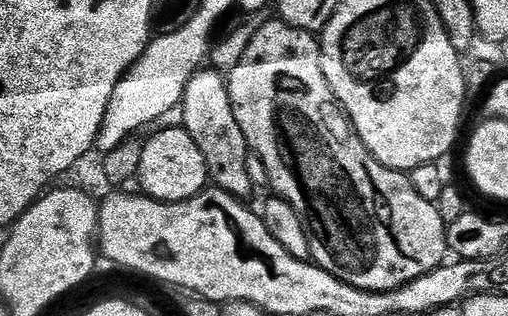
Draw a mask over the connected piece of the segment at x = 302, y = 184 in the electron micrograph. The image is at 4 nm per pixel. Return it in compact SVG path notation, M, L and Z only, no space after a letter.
M279 19L266 22L261 29L257 28L253 32L238 67L234 67L234 71L227 74L226 80L234 119L238 119L238 127L242 127L242 135L246 135L249 150L255 156L256 153L260 156L260 161L264 164L265 171L268 172L268 181L272 184L271 192L275 196L281 197L286 203L290 203L290 207L294 207L294 211L298 211L310 243L311 260L315 264L330 271L330 275L334 275L340 281L345 281L371 293L389 293L392 289L400 289L406 283L410 283L414 279L434 271L439 265L445 264L446 258L449 256L448 231L437 206L433 202L422 199L422 195L418 195L418 191L414 191L412 178L407 172L391 169L378 163L378 159L374 159L372 152L362 143L358 131L352 126L352 120L345 113L326 79L320 58L320 42L317 34L308 33L293 25L287 25L285 21Z

